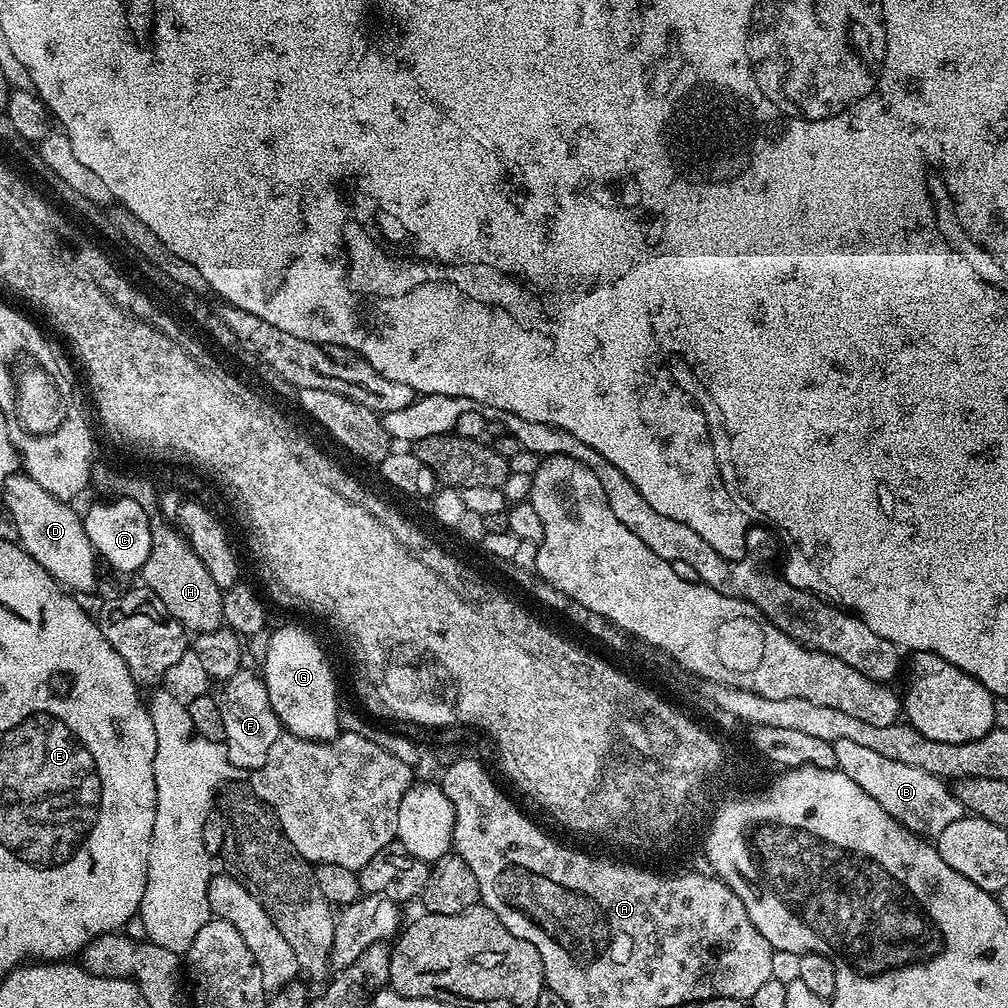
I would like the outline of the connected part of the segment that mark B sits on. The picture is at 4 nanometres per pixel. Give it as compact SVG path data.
M842 738L834 744L836 767L846 778L858 782L886 814L890 814L902 826L906 826L917 836L935 838L950 826L950 822L958 822L966 814L966 810L952 793L951 787L941 777L931 776L926 770L918 770L918 766L906 766L906 762L894 762L894 758L882 758L874 750L849 742Z

